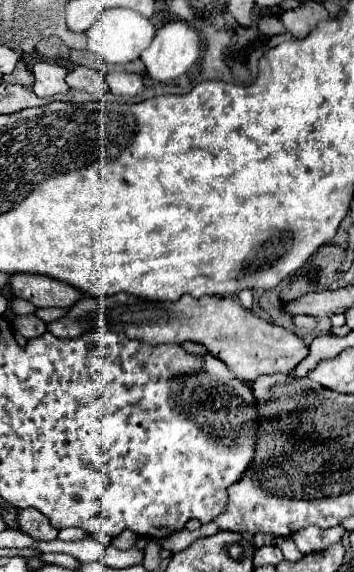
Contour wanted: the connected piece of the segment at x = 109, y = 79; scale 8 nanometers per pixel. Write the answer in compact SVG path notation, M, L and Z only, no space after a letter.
M109 72L105 76L105 82L117 96L137 96L143 88L143 76L135 72Z

